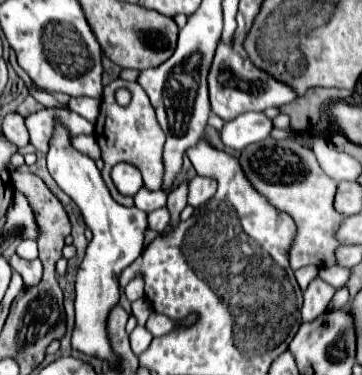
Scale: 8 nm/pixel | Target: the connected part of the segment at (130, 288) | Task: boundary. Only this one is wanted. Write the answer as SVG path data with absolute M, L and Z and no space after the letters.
M140 275L133 278L124 288L127 299L131 302L142 298L144 295L144 282Z

